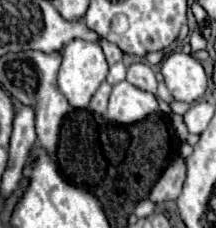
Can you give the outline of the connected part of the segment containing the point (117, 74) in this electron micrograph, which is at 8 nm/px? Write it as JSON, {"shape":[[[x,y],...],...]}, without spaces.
{"shape":[[[117,62],[117,64],[113,64],[111,66],[111,70],[109,70],[109,76],[107,76],[107,82],[113,86],[113,84],[117,84],[117,82],[121,82],[121,80],[125,80],[125,64],[123,62]]]}

